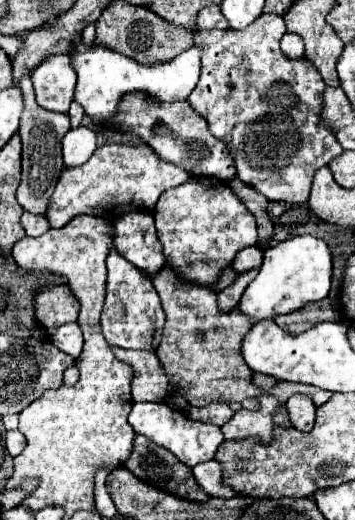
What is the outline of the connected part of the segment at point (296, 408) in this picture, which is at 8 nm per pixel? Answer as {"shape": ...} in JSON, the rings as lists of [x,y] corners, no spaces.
{"shape":[[[295,394],[287,400],[287,412],[289,412],[289,420],[293,424],[293,428],[301,430],[301,432],[311,432],[313,422],[315,422],[315,404],[311,402],[309,396],[303,394]]]}

